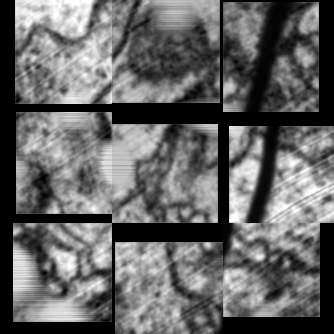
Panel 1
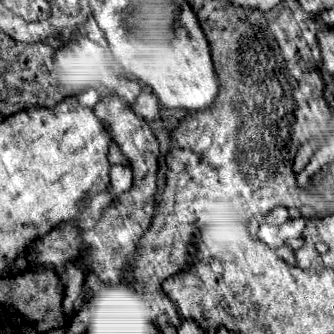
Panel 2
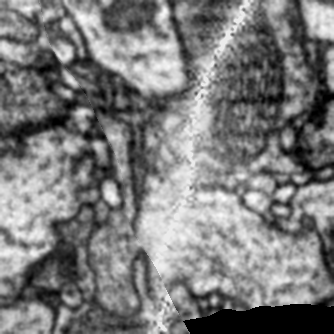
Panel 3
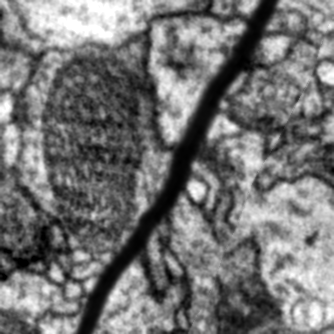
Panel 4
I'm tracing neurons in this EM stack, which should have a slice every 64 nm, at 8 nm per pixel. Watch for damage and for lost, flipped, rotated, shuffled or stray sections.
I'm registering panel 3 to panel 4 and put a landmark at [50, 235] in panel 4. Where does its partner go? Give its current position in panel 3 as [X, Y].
[293, 145]

